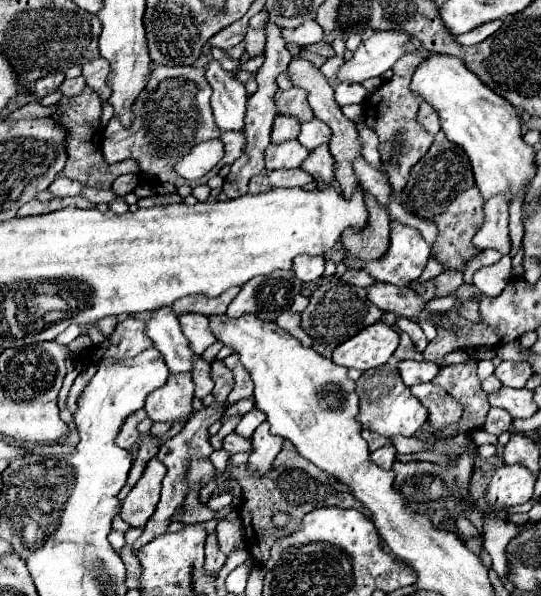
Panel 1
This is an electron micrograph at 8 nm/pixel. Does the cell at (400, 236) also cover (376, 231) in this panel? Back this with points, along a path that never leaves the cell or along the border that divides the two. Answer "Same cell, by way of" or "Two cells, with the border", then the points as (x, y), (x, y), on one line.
Two cells, with the border (345, 262), (353, 258), (358, 258), (363, 262), (382, 258), (390, 246), (390, 220)

